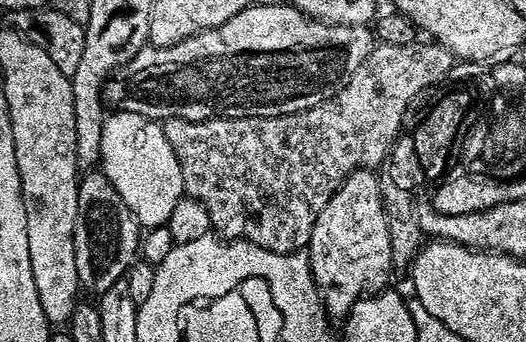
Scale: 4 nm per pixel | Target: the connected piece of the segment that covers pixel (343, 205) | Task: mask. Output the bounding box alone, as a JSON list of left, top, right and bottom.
[305,170,393,320]

